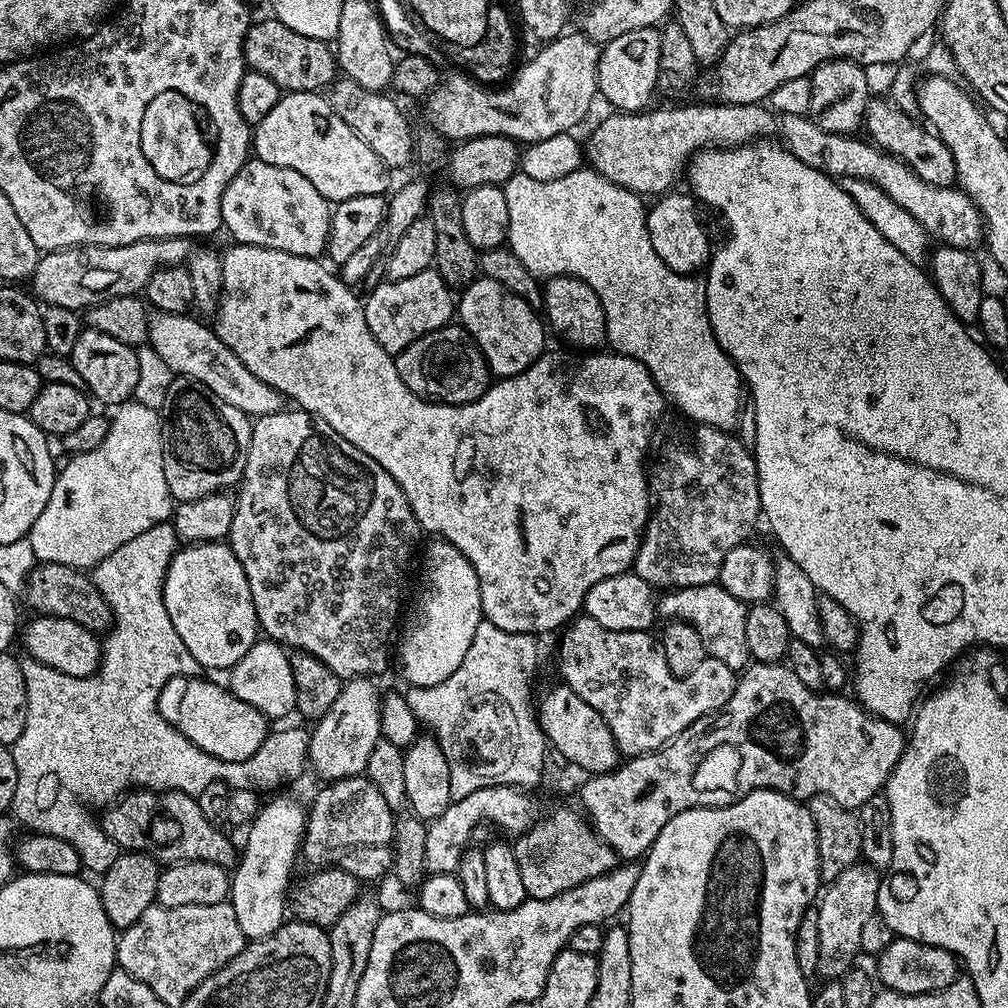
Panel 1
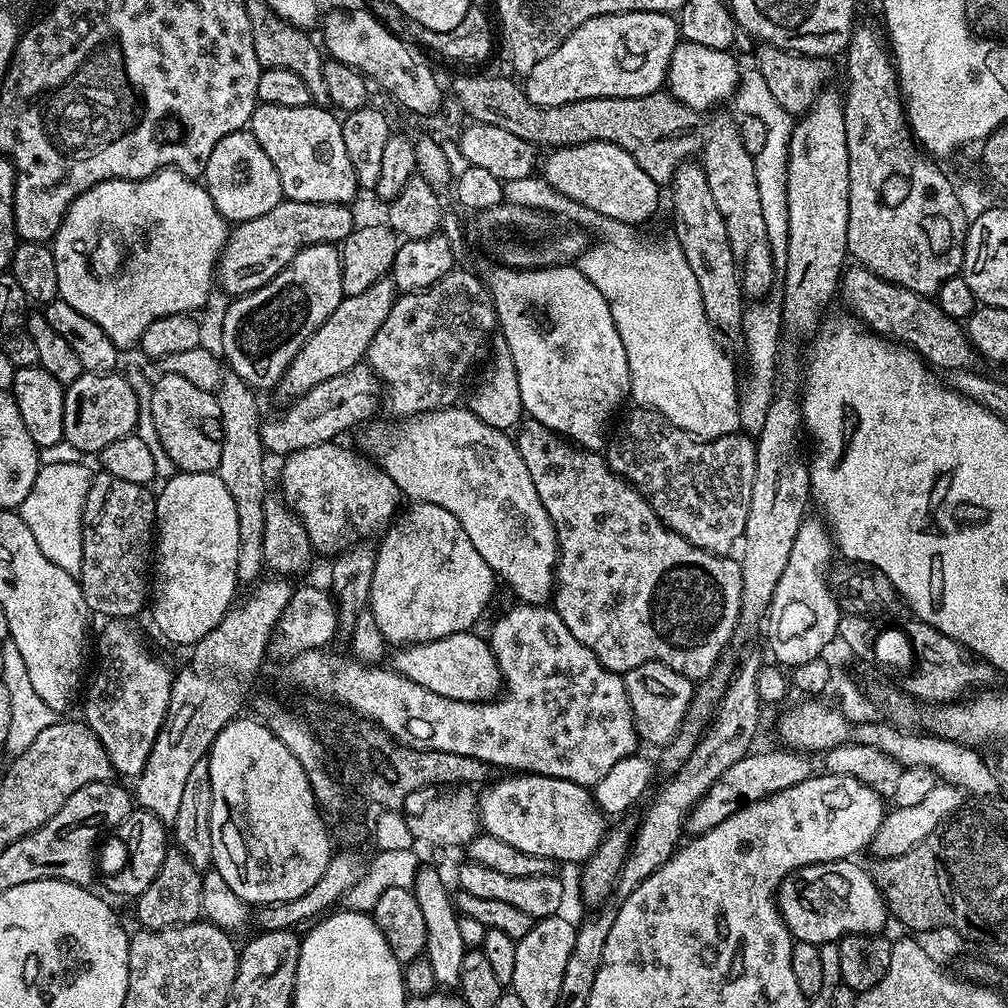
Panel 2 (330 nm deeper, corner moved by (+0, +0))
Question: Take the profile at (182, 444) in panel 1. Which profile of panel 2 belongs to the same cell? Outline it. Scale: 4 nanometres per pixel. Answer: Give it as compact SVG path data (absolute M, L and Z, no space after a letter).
M173 372L161 375L161 380L156 380L152 385L152 401L150 411L153 415L155 429L158 430L158 437L162 440L165 452L173 459L174 466L182 472L216 472L220 467L222 458L222 418L218 410L218 402L215 395L206 390L198 390L186 378L178 378Z

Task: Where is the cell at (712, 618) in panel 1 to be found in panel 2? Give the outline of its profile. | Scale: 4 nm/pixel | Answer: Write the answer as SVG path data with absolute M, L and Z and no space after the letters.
M528 418L519 425L514 436L518 454L522 454L522 462L526 462L526 470L530 470L530 478L538 489L538 498L542 498L542 506L546 506L546 514L550 514L550 522L556 531L556 582L554 585L554 607L558 618L566 622L566 630L593 652L611 672L621 674L634 670L634 666L642 666L646 662L662 662L670 666L670 670L678 670L688 680L699 682L705 680L716 669L725 655L724 647L732 640L732 635L738 632L740 620L740 599L742 598L742 574L739 559L731 555L716 555L704 548L692 545L686 538L674 533L660 520L647 502L647 498L634 485L619 476L605 457L599 451L582 448L579 444L563 437L560 433L542 426L538 421Z

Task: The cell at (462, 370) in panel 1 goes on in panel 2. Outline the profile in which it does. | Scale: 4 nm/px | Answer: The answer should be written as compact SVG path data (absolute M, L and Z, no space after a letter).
M357 366L318 382L306 394L295 397L292 404L281 416L272 416L260 426L260 441L269 453L279 458L287 458L290 453L304 450L310 446L333 443L343 432L360 424L376 407L382 404L382 385L375 372L367 366Z

